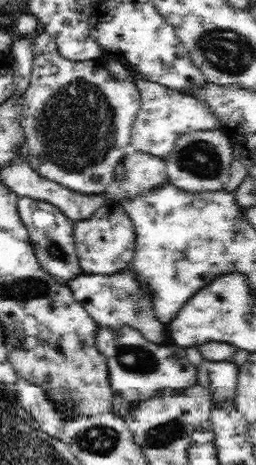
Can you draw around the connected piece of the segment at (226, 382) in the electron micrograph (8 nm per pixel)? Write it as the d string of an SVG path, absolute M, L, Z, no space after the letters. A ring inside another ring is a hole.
M204 359L199 365L199 378L201 380L211 380L214 385L209 389L213 403L223 403L234 398L236 384L238 382L239 368L233 361L210 361Z

